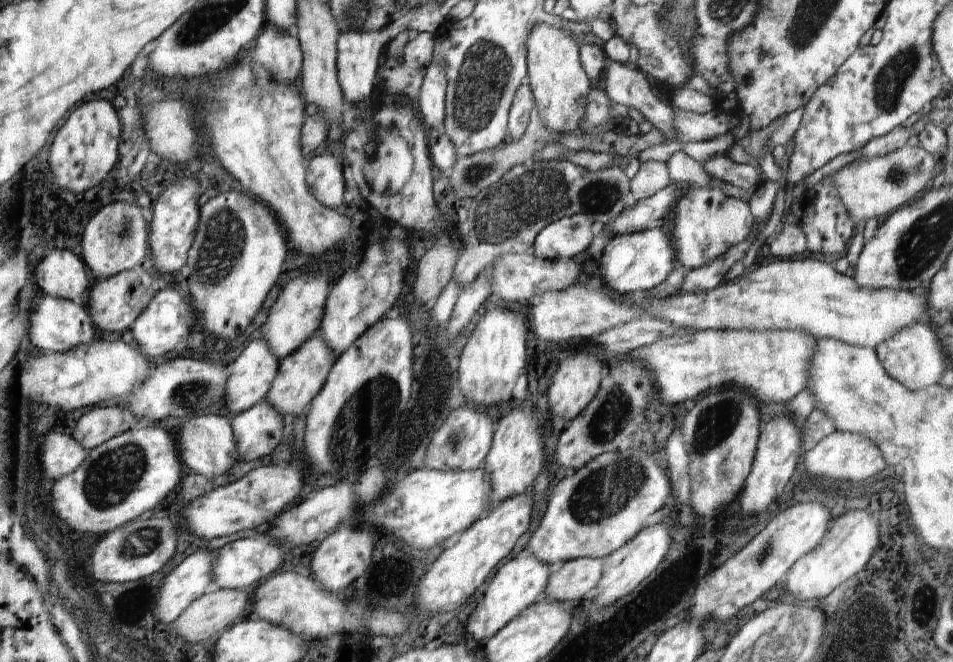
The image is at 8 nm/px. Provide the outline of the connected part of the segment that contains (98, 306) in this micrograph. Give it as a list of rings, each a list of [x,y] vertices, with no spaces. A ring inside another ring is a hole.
[[[142,265],[128,271],[119,272],[118,275],[107,279],[98,280],[96,286],[91,290],[91,303],[88,310],[98,328],[102,332],[121,332],[129,330],[130,326],[138,319],[148,302],[154,298],[154,293],[160,281],[148,274]]]

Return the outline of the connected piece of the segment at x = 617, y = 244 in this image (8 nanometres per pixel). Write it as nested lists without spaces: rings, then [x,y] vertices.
[[[663,228],[641,233],[614,235],[604,246],[598,261],[603,287],[610,289],[619,297],[632,294],[636,290],[652,290],[664,282],[673,270],[675,252],[671,247],[671,235]]]

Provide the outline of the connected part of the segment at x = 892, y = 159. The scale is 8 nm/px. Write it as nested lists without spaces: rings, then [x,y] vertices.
[[[906,144],[889,155],[873,158],[871,161],[860,163],[852,168],[842,167],[837,173],[829,177],[830,187],[839,194],[844,206],[855,218],[855,224],[860,221],[866,222],[868,219],[878,218],[882,214],[886,216],[886,214],[893,213],[927,190],[932,182],[934,162],[933,156],[922,147]]]

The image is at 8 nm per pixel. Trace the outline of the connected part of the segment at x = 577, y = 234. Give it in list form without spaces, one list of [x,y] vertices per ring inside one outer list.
[[[582,213],[550,223],[536,235],[533,255],[546,260],[572,259],[590,246],[591,228],[592,222]]]

